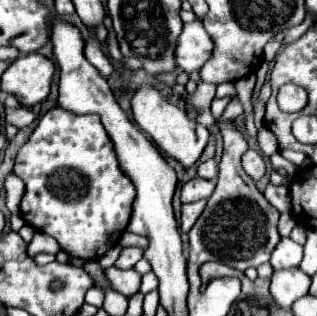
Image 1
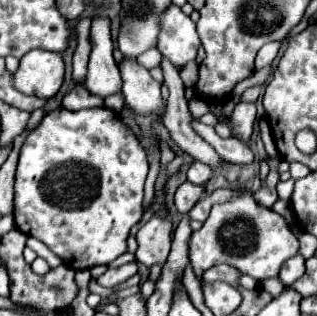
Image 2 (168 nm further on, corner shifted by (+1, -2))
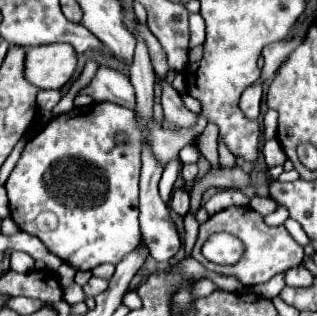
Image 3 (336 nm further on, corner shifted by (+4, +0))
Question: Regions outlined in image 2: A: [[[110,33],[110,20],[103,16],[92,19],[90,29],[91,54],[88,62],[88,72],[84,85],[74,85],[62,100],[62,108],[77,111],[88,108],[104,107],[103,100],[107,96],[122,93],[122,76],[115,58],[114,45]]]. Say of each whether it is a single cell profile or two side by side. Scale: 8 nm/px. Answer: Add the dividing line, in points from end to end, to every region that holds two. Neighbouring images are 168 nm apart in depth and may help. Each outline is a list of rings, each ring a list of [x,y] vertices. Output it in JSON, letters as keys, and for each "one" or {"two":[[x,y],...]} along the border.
{"A":{"two":[[84,85],[90,93],[104,98]]}}

